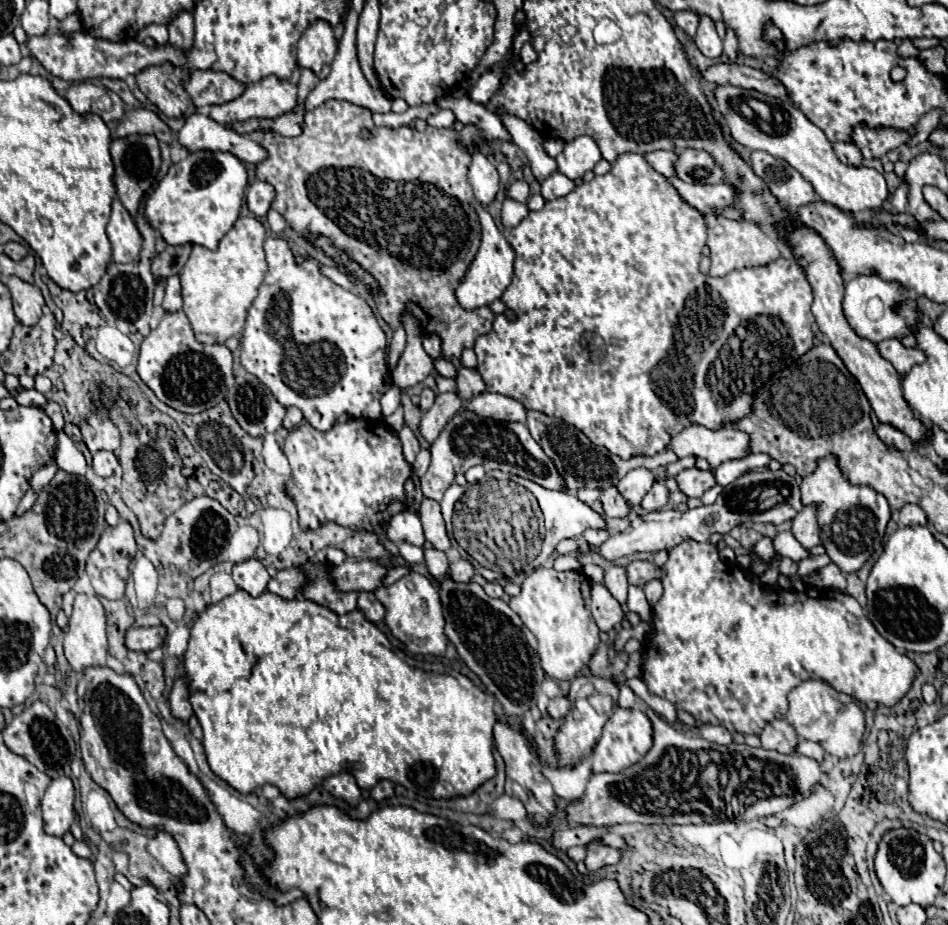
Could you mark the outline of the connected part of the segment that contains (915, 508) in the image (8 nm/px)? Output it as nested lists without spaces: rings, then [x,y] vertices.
[[[906,504],[900,510],[900,522],[902,522],[902,526],[916,526],[916,524],[926,526],[928,524],[928,516],[918,504]]]

